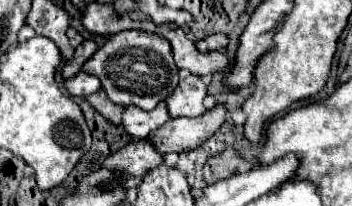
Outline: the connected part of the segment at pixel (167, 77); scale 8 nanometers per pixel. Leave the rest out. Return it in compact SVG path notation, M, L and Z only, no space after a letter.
M125 30L119 34L113 34L105 46L101 46L93 58L89 58L85 64L85 72L79 72L75 78L65 80L67 90L73 96L91 96L97 90L107 92L109 100L119 106L141 106L143 110L155 108L161 100L173 94L173 90L179 84L177 66L173 62L171 46L165 38L153 34L153 32L139 32L139 30Z

